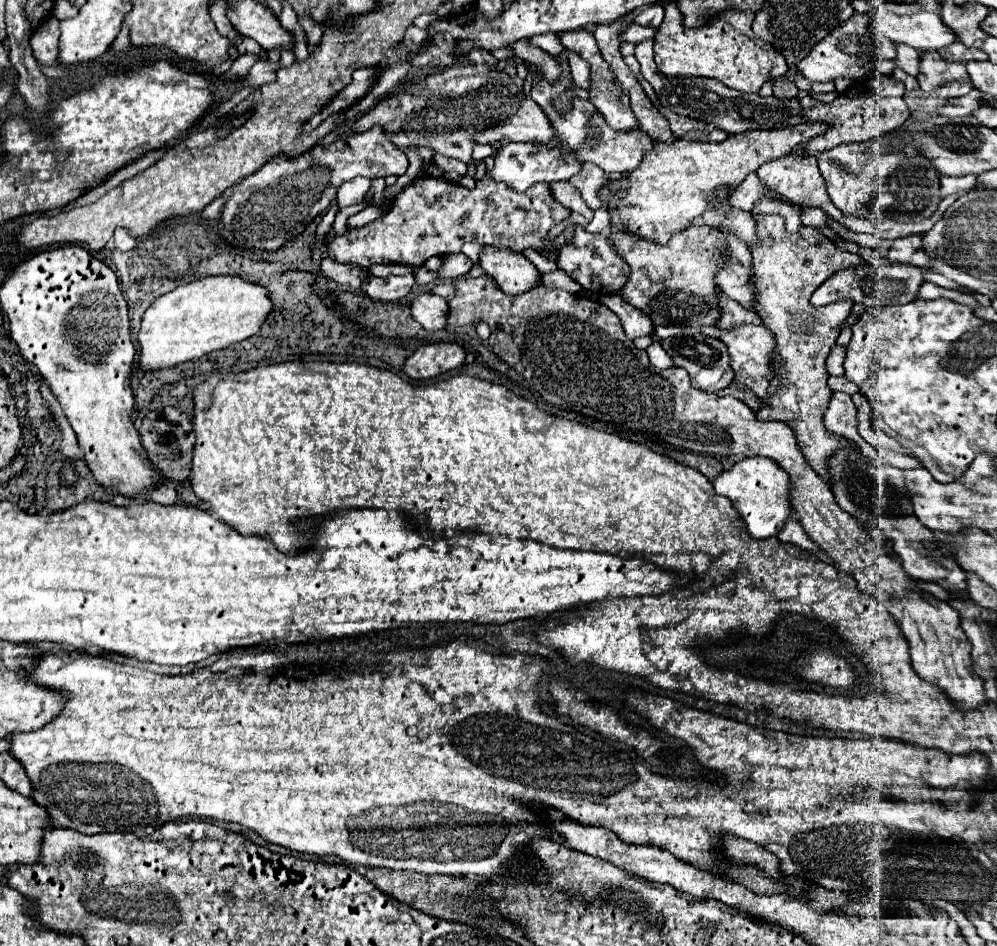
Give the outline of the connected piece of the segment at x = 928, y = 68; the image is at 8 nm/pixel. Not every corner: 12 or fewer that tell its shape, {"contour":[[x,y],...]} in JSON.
{"contour":[[939,52],[923,54],[921,90],[969,80],[965,64],[945,62]]}

